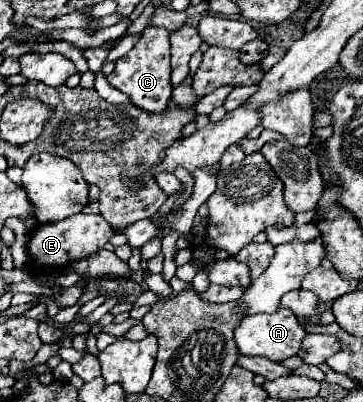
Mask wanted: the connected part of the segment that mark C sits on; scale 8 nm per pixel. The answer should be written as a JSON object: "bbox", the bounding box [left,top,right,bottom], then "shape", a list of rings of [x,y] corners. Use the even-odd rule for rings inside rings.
{"bbox":[107,27,173,113],"shape":[[[147,27],[141,33],[141,39],[137,41],[137,45],[115,63],[115,71],[107,77],[107,81],[115,89],[125,93],[137,107],[151,111],[151,113],[163,111],[163,109],[167,109],[171,91],[173,91],[169,57],[171,57],[169,31],[165,27]]]}

